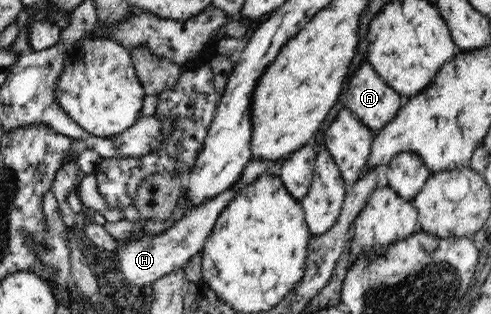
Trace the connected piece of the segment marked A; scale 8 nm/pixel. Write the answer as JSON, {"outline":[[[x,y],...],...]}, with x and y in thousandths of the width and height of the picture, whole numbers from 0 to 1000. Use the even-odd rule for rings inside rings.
{"outline":[[[749,194],[713,239],[705,338],[756,414],[768,424],[809,366],[825,322],[764,229]]]}

